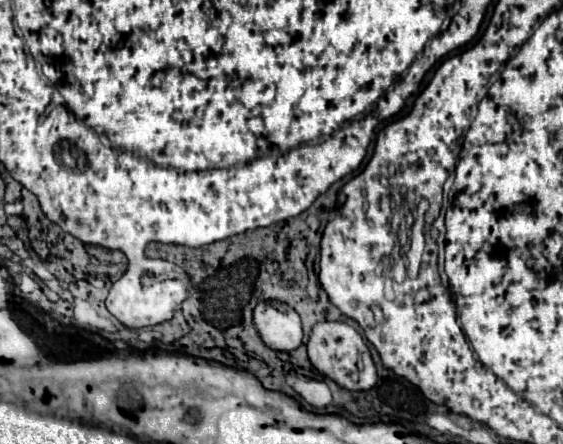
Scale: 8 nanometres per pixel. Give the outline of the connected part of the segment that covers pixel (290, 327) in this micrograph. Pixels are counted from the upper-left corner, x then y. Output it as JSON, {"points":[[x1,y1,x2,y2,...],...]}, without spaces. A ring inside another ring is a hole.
{"points":[[259,302,253,310,253,322,263,342,273,350,295,350,301,346,303,328,299,314,283,302]]}

